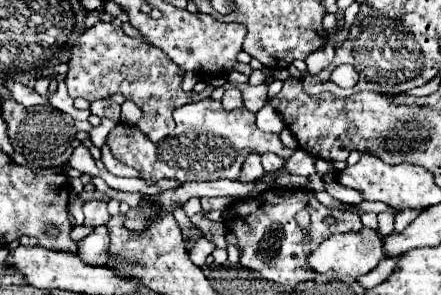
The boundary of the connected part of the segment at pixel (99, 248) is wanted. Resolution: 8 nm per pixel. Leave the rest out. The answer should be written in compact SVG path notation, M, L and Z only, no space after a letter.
M98 226L78 244L76 256L82 258L86 264L104 266L104 262L108 260L108 244L110 244L110 238L108 238L106 226Z

